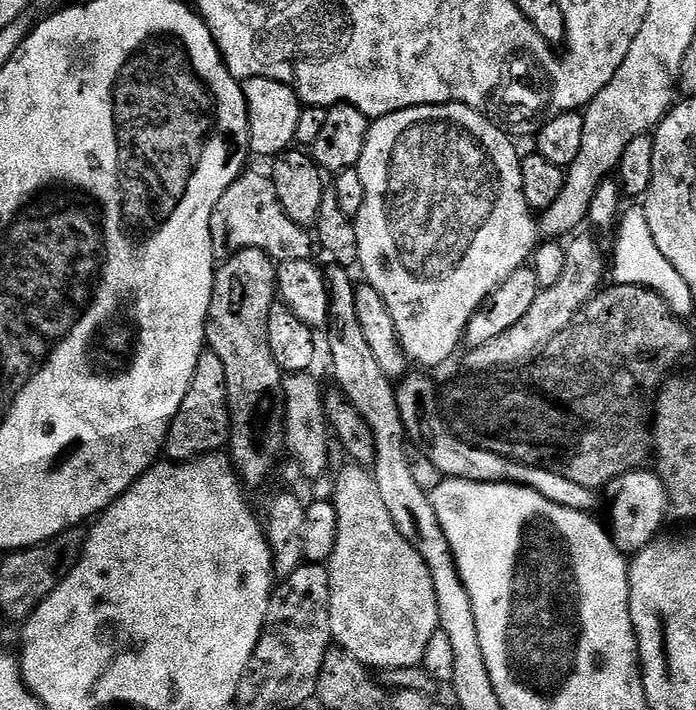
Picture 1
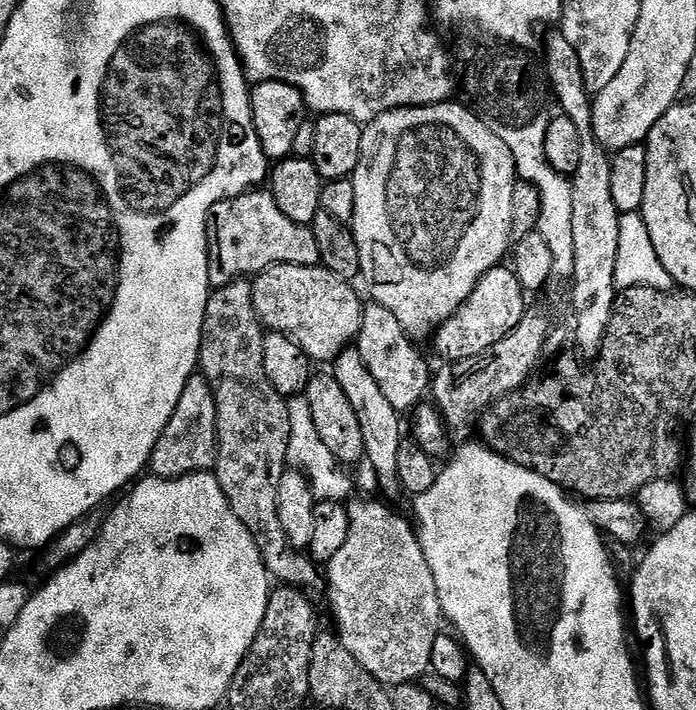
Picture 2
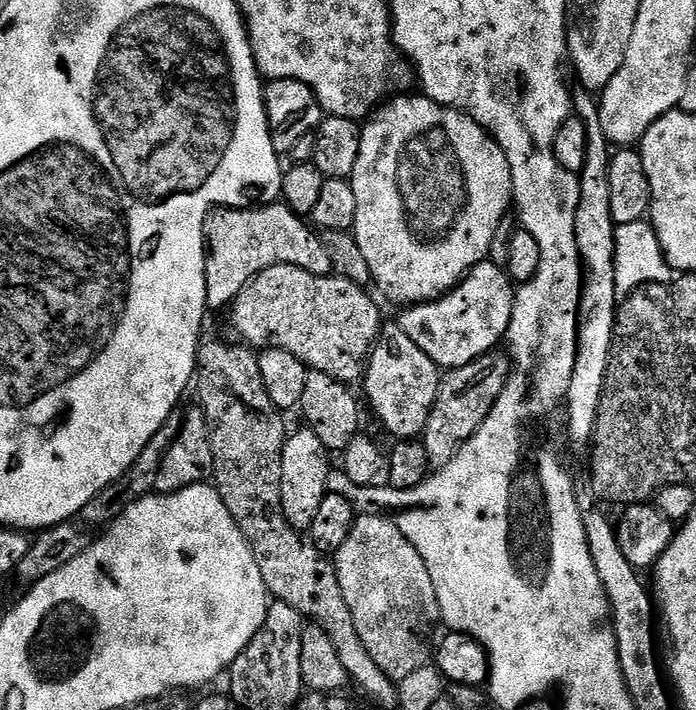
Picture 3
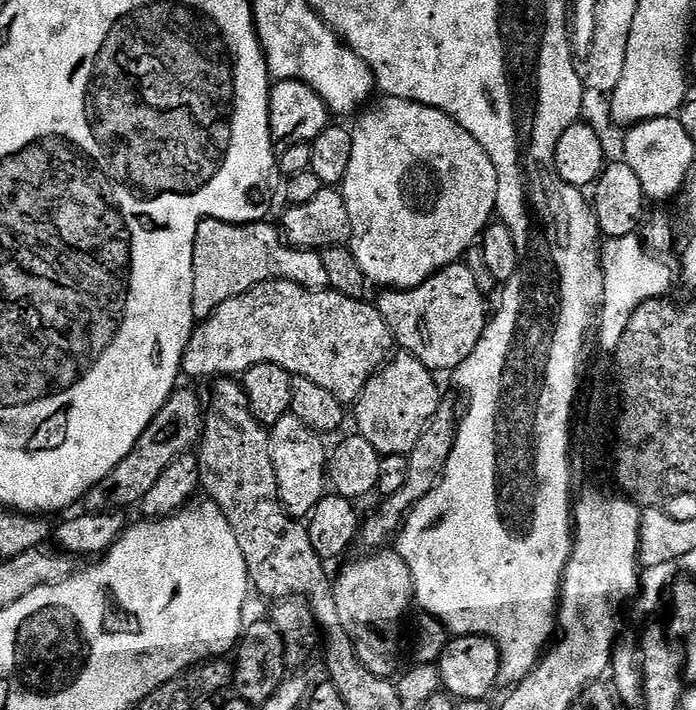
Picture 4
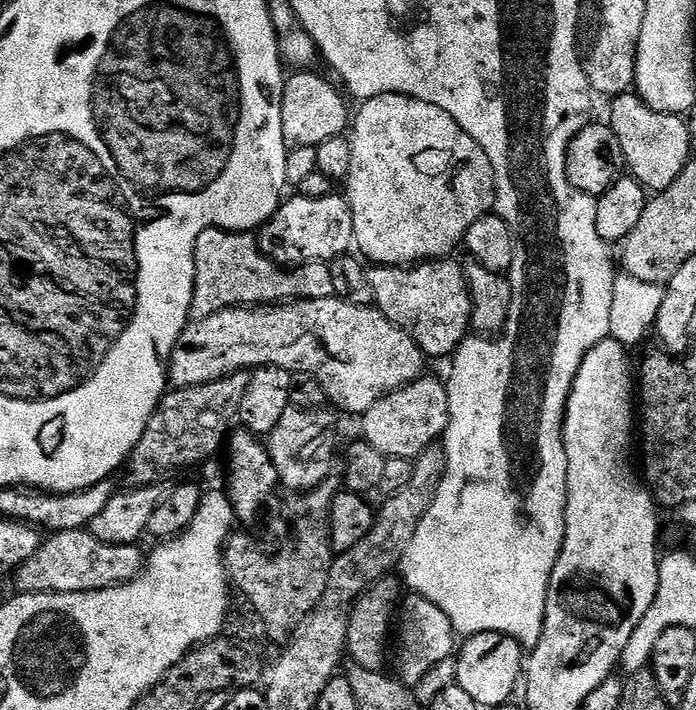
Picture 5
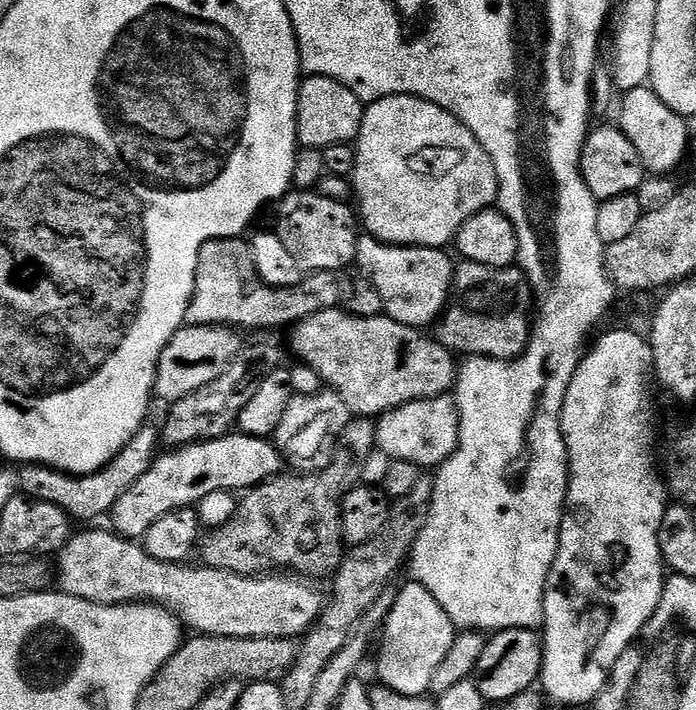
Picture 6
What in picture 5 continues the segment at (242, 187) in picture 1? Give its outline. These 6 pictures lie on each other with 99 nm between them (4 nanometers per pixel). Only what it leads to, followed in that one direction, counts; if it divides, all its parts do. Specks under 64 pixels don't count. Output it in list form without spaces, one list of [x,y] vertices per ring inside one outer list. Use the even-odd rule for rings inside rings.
[[[208,228],[202,234],[198,234],[196,248],[192,252],[196,277],[194,278],[191,315],[195,319],[201,320],[210,314],[220,312],[223,308],[271,306],[277,302],[321,300],[336,296],[332,270],[327,263],[301,264],[289,268],[281,266],[261,252],[257,237],[252,236],[255,235],[249,234],[247,231],[229,232],[222,228]]]

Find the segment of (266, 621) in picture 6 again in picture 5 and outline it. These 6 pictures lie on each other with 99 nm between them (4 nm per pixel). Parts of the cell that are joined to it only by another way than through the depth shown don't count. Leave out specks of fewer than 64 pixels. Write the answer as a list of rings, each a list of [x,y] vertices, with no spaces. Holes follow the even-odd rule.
[[[83,528],[78,530],[62,530],[45,535],[40,541],[38,550],[22,562],[22,566],[14,573],[16,579],[17,593],[23,594],[46,594],[47,592],[57,592],[58,594],[74,594],[75,592],[93,592],[103,588],[113,588],[115,584],[124,584],[127,580],[132,580],[139,576],[145,563],[145,557],[140,556],[139,547],[136,544],[107,544],[98,542],[94,534]]]

